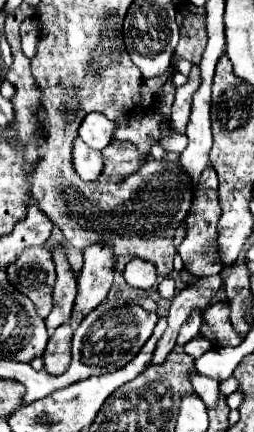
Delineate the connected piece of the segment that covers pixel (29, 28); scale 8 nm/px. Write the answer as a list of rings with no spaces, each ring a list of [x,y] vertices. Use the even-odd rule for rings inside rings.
[[[27,18],[21,22],[21,48],[27,58],[33,58],[37,50],[39,40],[39,20]]]

